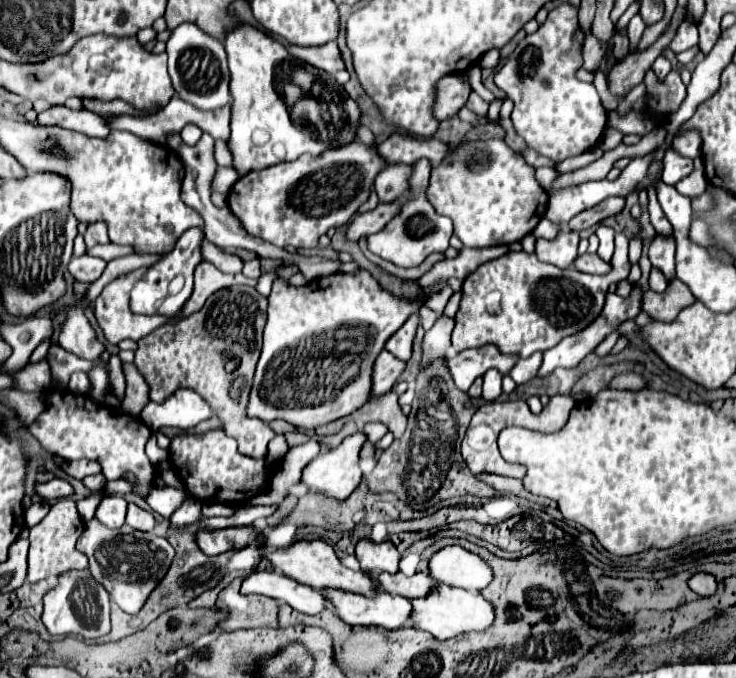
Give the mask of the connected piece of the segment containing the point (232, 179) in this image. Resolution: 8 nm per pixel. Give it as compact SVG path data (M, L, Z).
M218 167L214 183L212 183L212 191L230 191L232 185L236 183L240 175L236 175L236 169L232 167Z

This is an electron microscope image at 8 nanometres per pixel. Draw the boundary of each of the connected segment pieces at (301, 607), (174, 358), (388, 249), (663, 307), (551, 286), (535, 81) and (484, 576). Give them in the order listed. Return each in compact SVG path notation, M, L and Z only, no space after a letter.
M252 571L240 587L240 593L258 593L272 597L276 601L282 601L290 605L292 609L308 615L316 615L330 607L330 603L324 599L324 595L308 585L302 585L286 575L278 575L276 571Z
M234 285L228 289L220 289L206 299L204 307L196 315L190 315L174 325L162 325L156 331L152 331L150 335L142 337L138 341L136 361L134 361L136 367L140 369L140 373L150 383L149 397L151 401L162 403L176 389L196 391L200 397L204 397L206 403L210 403L214 415L222 421L224 431L238 441L240 453L244 453L248 457L262 457L266 453L268 441L276 435L268 427L268 423L246 415L254 369L256 369L260 347L262 347L262 329L266 323L266 307L268 307L266 297L262 297L254 287Z
M420 159L414 165L414 173L410 177L410 187L416 193L416 199L406 203L406 207L402 209L402 213L398 217L394 217L382 231L378 231L376 235L368 237L368 249L376 255L380 255L382 259L388 259L400 267L416 267L420 265L430 253L444 253L448 249L448 239L452 235L452 219L442 217L434 211L434 207L426 201L424 197L424 187L430 179L430 163L428 159Z
M672 279L664 293L644 293L642 311L648 313L654 321L674 321L676 315L694 301L696 297L688 291L688 285L678 279Z
M615 233L612 271L608 275L588 275L576 269L560 269L540 263L534 253L508 251L506 255L482 263L464 279L462 299L452 331L452 349L456 353L494 343L502 353L518 353L530 357L534 351L554 347L562 337L590 325L604 307L610 283L626 279L630 273L628 237Z
M562 3L548 13L546 23L518 43L506 65L496 71L494 83L514 101L512 123L516 133L552 161L564 161L596 145L604 127L606 111L592 83L578 81L574 73L582 67L582 45L572 39L578 27L578 11Z
M446 545L428 561L428 575L444 585L480 591L492 581L492 569L460 545Z

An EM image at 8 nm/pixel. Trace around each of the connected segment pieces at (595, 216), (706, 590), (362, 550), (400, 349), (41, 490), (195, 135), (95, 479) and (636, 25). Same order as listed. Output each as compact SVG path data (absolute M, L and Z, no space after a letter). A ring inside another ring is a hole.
M612 197L612 199L604 199L604 203L598 203L596 207L576 215L570 219L570 229L572 231L582 231L582 229L588 229L592 225L598 225L600 221L604 221L606 217L612 217L612 215L618 215L622 209L624 209L624 203L626 199L624 197Z
M696 573L696 575L692 575L688 579L688 587L694 593L698 593L700 597L708 597L708 595L712 595L716 591L718 583L716 583L716 579L710 573Z
M360 539L356 545L356 557L360 561L362 571L376 571L376 573L396 573L400 553L390 541L374 543L370 539Z
M418 313L410 315L408 321L406 321L406 323L404 323L404 325L388 339L386 349L388 349L390 353L394 353L398 359L408 361L410 355L412 355L412 345L414 345L414 337L416 337L418 323L420 323Z
M50 479L46 483L36 483L34 491L44 501L50 501L50 499L70 497L72 495L72 485L68 481L64 481L64 479Z
M188 123L182 131L180 131L180 135L182 135L182 139L184 139L184 143L188 143L188 145L194 145L200 137L202 137L202 131L200 131L200 127L196 127L196 125L192 125L192 123Z
M96 473L96 475L88 475L88 477L84 477L84 479L82 479L82 483L84 483L84 487L86 487L86 489L96 491L96 489L104 489L106 479L104 479L104 475Z
M634 15L634 17L630 19L630 23L628 23L628 39L630 39L630 51L634 51L636 43L638 43L638 41L640 41L640 37L642 37L642 33L644 33L644 21L640 19L640 15Z

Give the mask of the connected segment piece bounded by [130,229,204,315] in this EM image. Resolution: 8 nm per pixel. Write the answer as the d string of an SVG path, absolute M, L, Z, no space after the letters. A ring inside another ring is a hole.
M188 229L188 231L184 231L184 235L180 235L180 239L176 241L174 249L168 255L164 255L162 261L158 261L156 265L152 265L148 269L148 273L132 289L130 307L132 307L134 313L142 313L142 315L154 315L154 313L176 315L182 309L182 305L186 303L186 299L190 297L192 287L194 287L194 267L202 261L202 253L200 253L202 239L204 239L204 231L202 229ZM176 275L184 275L186 283L184 283L180 293L168 295L168 285L170 285L170 281Z

